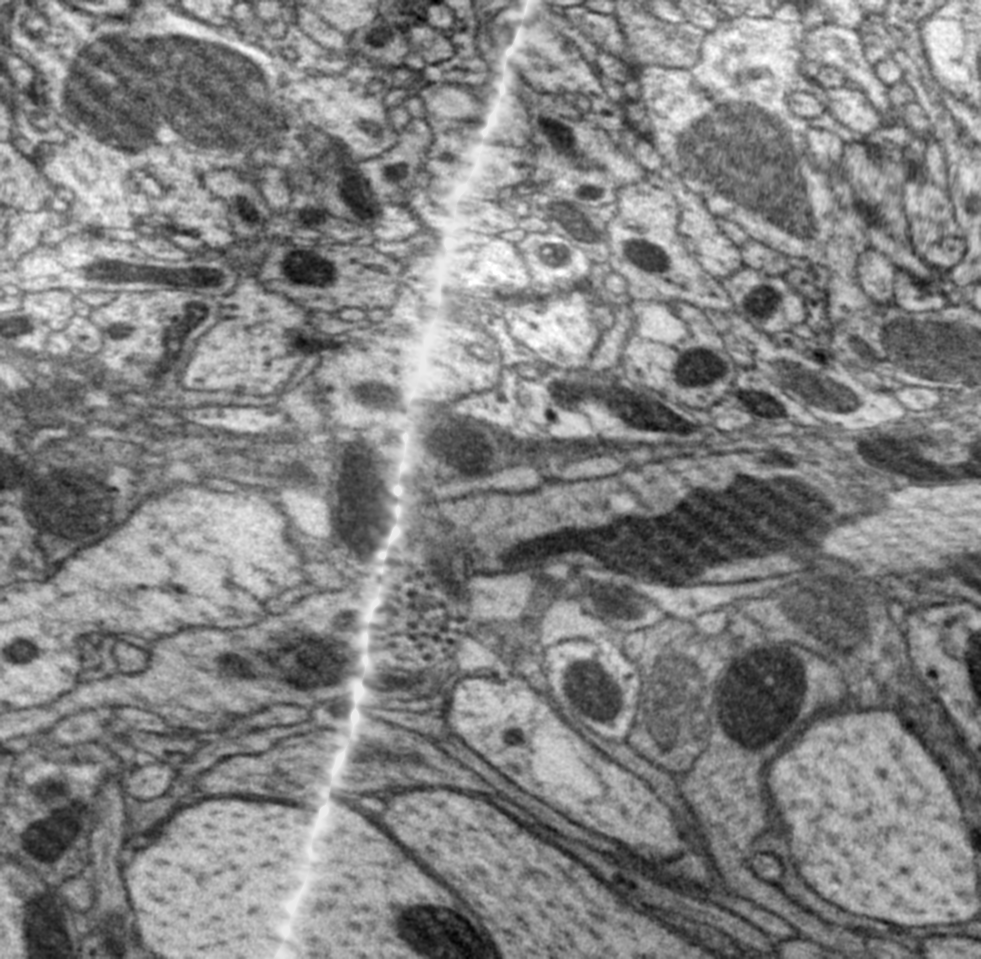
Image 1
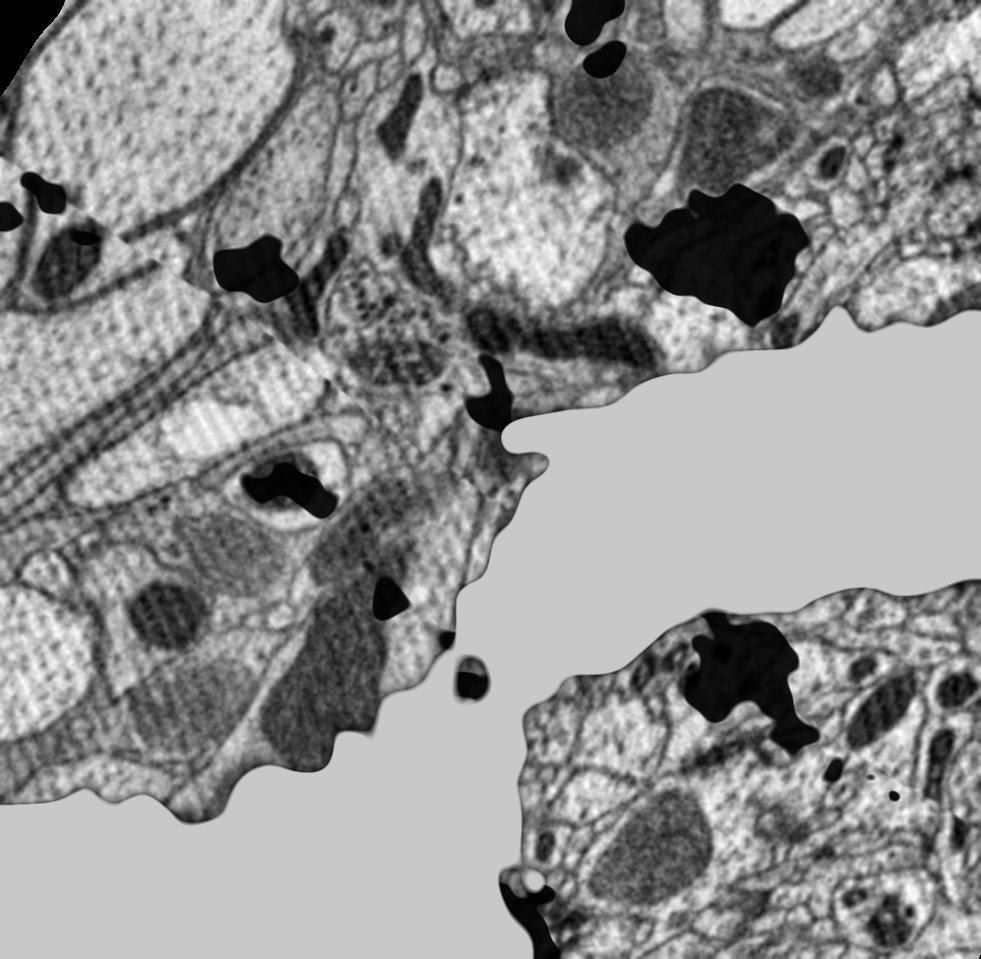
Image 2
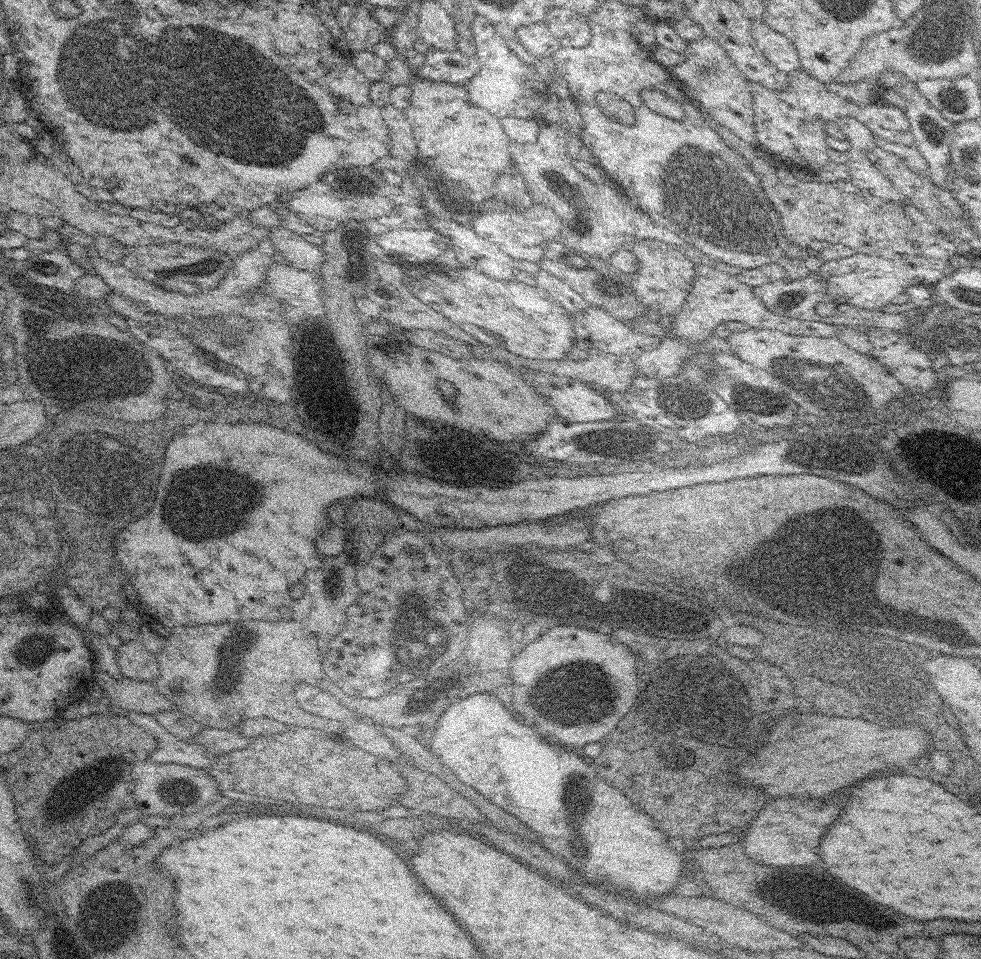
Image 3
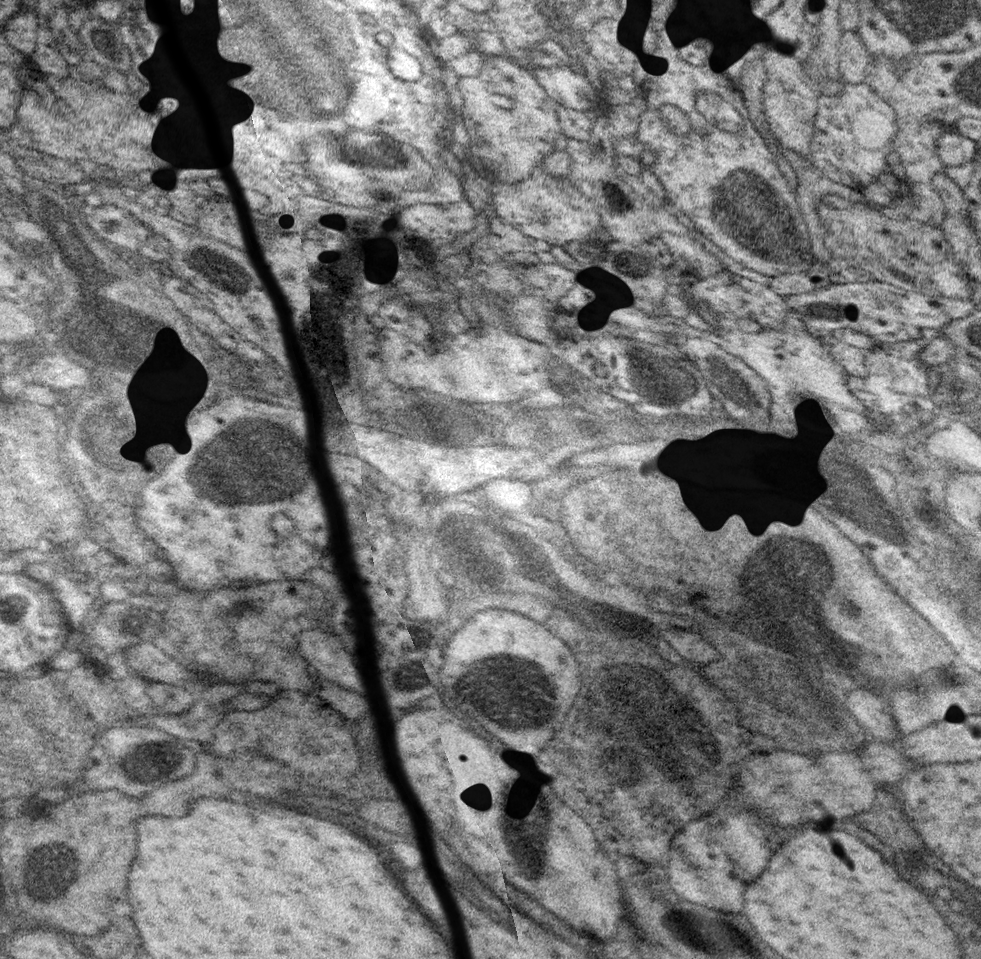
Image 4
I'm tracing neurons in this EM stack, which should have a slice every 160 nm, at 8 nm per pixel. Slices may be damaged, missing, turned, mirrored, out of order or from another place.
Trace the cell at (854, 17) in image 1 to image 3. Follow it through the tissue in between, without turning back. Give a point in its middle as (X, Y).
(823, 3)

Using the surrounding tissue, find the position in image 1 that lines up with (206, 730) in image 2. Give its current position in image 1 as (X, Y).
(847, 586)

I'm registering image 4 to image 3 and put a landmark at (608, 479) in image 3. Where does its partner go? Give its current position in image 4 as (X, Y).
(565, 454)

